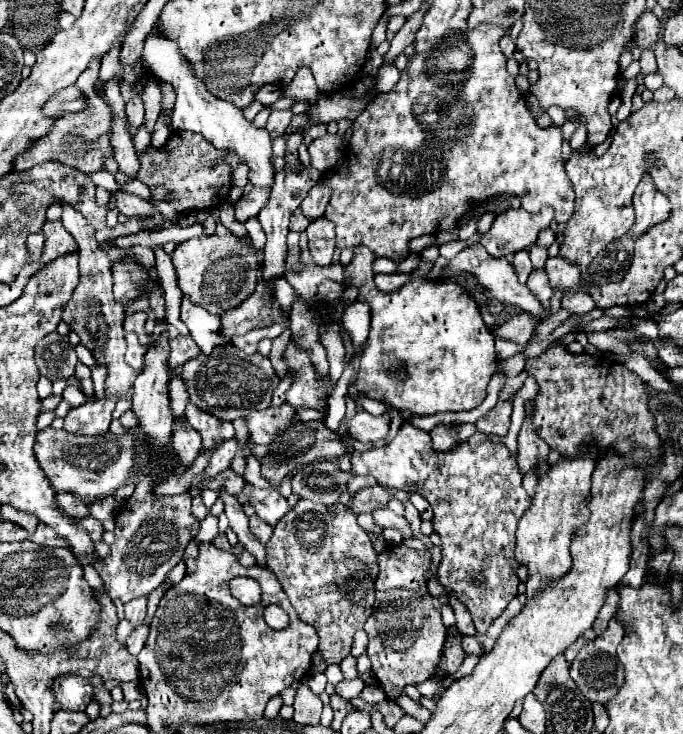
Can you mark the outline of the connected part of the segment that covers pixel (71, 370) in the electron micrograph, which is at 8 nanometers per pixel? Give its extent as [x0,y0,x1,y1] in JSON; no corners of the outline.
[35,332,77,380]

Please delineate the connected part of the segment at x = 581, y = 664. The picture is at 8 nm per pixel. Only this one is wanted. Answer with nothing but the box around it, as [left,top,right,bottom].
[571,618,623,704]

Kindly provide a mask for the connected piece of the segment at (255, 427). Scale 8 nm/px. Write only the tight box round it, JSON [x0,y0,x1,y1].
[245,402,295,444]

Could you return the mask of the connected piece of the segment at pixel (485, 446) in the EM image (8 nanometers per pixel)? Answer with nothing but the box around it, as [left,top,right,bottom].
[351,422,529,634]

